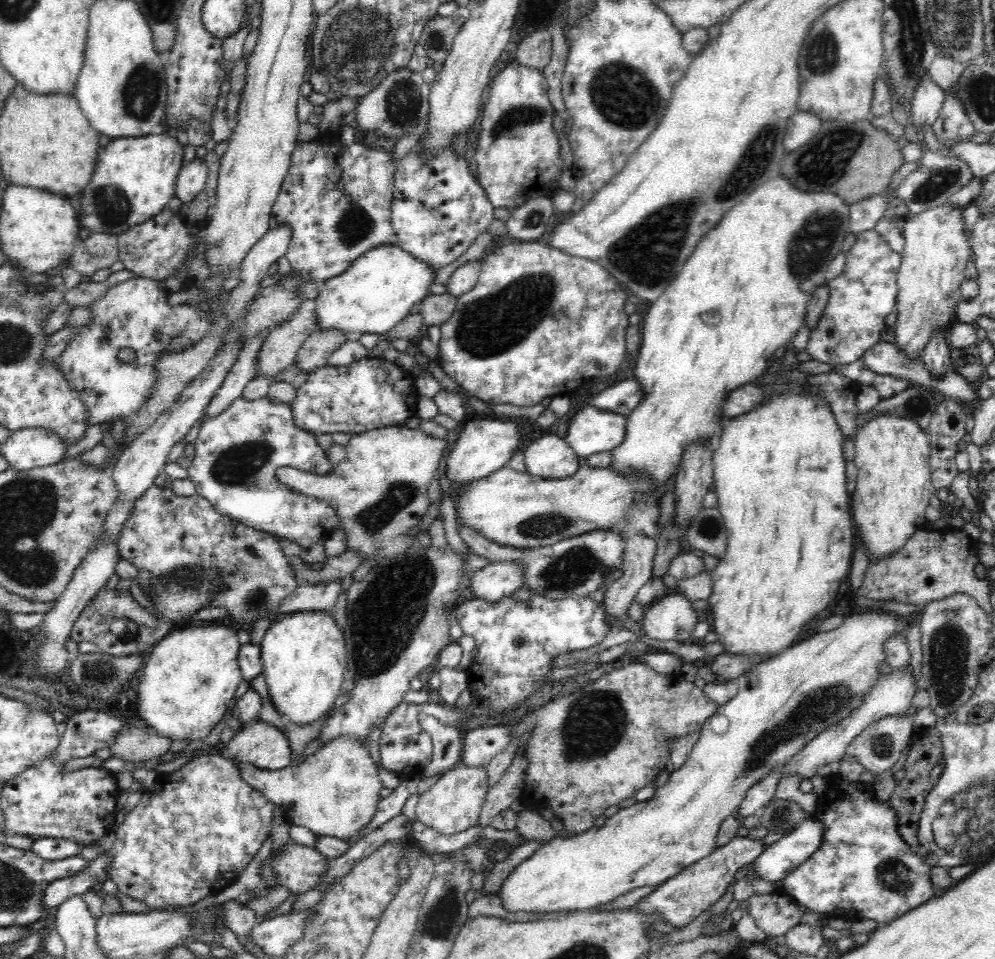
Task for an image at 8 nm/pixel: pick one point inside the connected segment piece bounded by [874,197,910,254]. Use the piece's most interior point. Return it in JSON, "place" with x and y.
{"place":[890,227]}

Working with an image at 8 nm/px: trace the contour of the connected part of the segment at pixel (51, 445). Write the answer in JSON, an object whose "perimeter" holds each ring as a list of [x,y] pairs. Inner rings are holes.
{"perimeter":[[[32,427],[11,433],[1,444],[1,455],[8,461],[9,469],[28,472],[63,461],[66,447],[52,429]]]}

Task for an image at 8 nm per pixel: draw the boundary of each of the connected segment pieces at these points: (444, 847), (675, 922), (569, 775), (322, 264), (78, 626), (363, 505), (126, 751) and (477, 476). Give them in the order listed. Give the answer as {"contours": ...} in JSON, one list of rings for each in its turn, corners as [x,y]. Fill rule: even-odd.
{"contours":[[[[416,820],[412,823],[412,833],[410,835],[413,837],[415,845],[422,847],[430,856],[459,850],[470,845],[470,842],[478,836],[484,836],[488,840],[502,840],[501,844],[515,843],[514,848],[524,844],[524,840],[522,840],[522,836],[516,828],[502,832],[491,825],[480,827],[476,824],[458,832],[458,834],[440,834],[432,827]]],[[[736,835],[728,844],[714,849],[712,854],[706,858],[694,862],[692,866],[680,870],[666,882],[657,885],[655,890],[628,909],[644,913],[644,915],[660,913],[664,917],[665,923],[668,922],[668,924],[682,929],[698,918],[702,912],[707,911],[715,902],[718,902],[722,894],[726,892],[728,884],[733,880],[736,870],[740,870],[742,866],[756,860],[756,856],[760,856],[766,847],[760,838],[752,839],[748,836]]],[[[640,659],[622,668],[612,669],[609,673],[598,673],[593,676],[593,680],[586,686],[567,696],[558,697],[535,712],[535,719],[533,721],[535,726],[534,732],[532,732],[532,736],[524,744],[524,758],[528,761],[528,766],[524,770],[524,790],[520,796],[520,800],[527,809],[538,810],[539,808],[550,808],[550,810],[553,810],[556,818],[562,819],[564,830],[566,830],[568,836],[582,834],[590,827],[594,827],[596,818],[602,815],[606,808],[610,808],[610,806],[614,806],[615,804],[618,805],[619,802],[622,802],[626,798],[632,798],[638,790],[652,784],[656,775],[665,770],[666,764],[668,764],[668,758],[670,758],[670,740],[700,732],[703,724],[710,720],[710,717],[716,712],[718,707],[718,703],[715,703],[708,697],[704,697],[704,691],[694,685],[693,682],[685,681],[676,673],[669,675],[656,673],[656,671]],[[616,728],[618,728],[618,732],[620,732],[620,728],[624,730],[622,740],[620,740],[618,746],[616,746]]],[[[328,132],[328,136],[324,134],[315,140],[298,142],[292,151],[291,165],[274,203],[272,214],[273,224],[287,224],[291,228],[291,241],[285,256],[297,278],[306,281],[326,281],[334,278],[348,270],[367,250],[386,244],[388,237],[393,234],[390,208],[392,184],[397,168],[392,161],[392,152],[378,146],[366,146],[364,139],[365,137],[357,134],[350,146],[343,146],[341,141],[332,144]]],[[[121,584],[112,590],[108,590],[107,586],[98,590],[98,593],[81,612],[78,620],[74,622],[74,628],[70,630],[70,638],[77,643],[83,640],[92,642],[100,651],[114,656],[126,656],[130,653],[147,654],[161,638],[172,631],[173,626],[171,621],[148,613],[134,600],[128,585]],[[120,618],[127,622],[128,627],[122,634],[116,636],[114,632],[110,631],[110,624]]],[[[414,423],[386,426],[351,435],[349,443],[345,446],[348,451],[346,458],[335,465],[335,470],[330,475],[317,476],[294,468],[280,468],[276,470],[276,479],[280,481],[280,485],[286,485],[288,489],[304,497],[327,502],[332,509],[336,509],[341,523],[338,528],[345,531],[346,550],[360,551],[362,562],[372,560],[375,565],[386,557],[394,557],[398,553],[403,553],[416,543],[412,541],[415,538],[414,530],[420,530],[418,524],[431,505],[427,494],[428,488],[432,479],[437,477],[439,463],[446,446],[448,446],[447,439],[428,435],[417,428]]],[[[147,727],[144,730],[126,730],[119,733],[116,741],[110,744],[112,757],[121,758],[124,762],[142,765],[148,759],[158,759],[169,751],[172,740],[157,736],[157,731]]],[[[474,420],[463,424],[454,450],[448,455],[446,477],[456,487],[468,487],[470,482],[487,478],[489,474],[506,467],[511,456],[515,454],[520,440],[520,428],[514,422],[501,420]]]]}

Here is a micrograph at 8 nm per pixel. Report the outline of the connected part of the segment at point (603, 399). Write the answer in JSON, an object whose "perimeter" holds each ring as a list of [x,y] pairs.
{"perimeter":[[[636,379],[618,382],[616,386],[606,386],[606,390],[601,388],[592,395],[590,405],[597,409],[614,412],[627,416],[640,404],[644,396],[644,389],[640,389],[640,383]]]}

